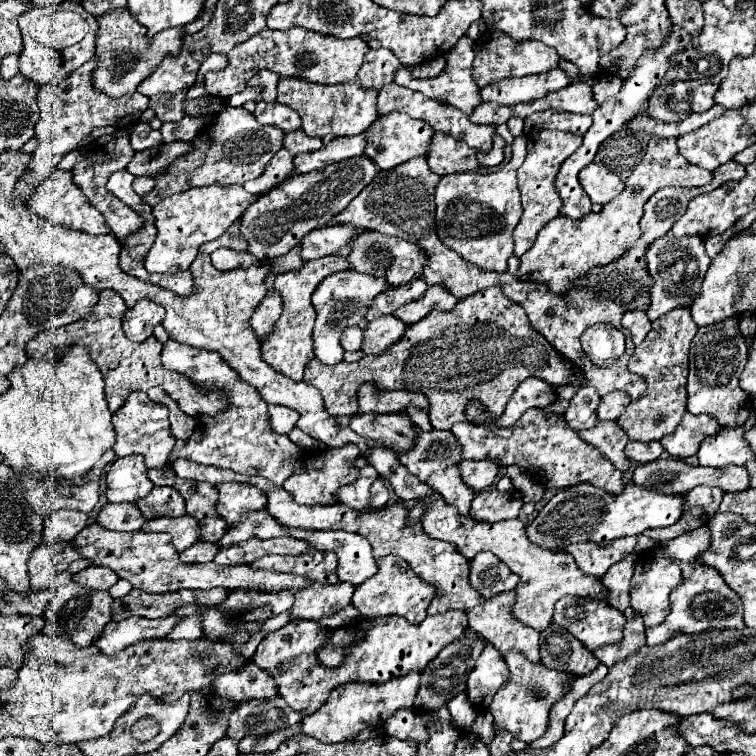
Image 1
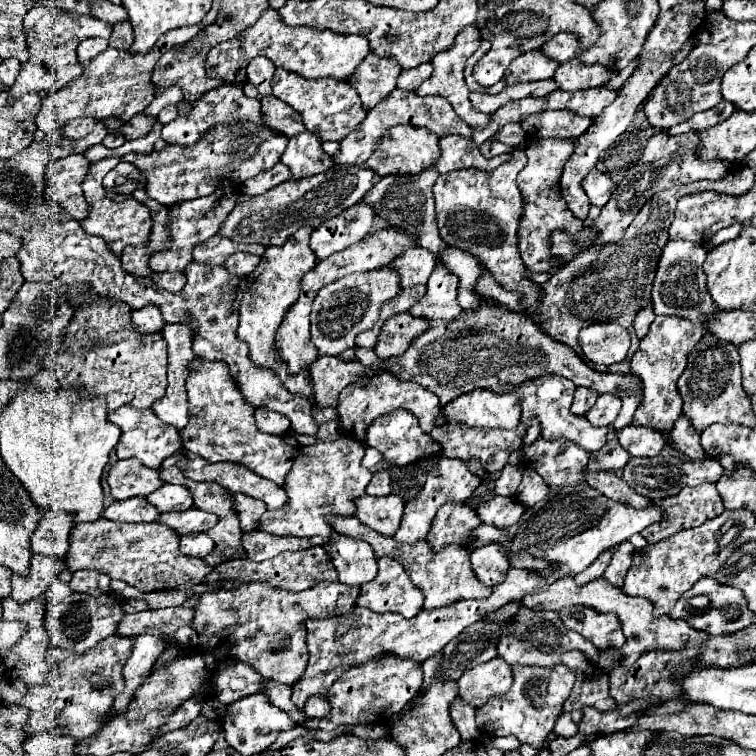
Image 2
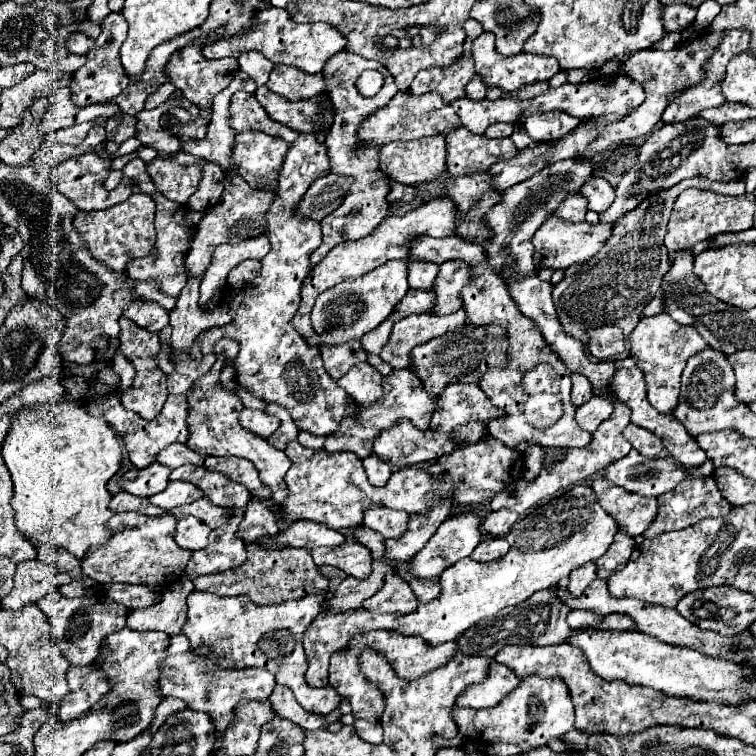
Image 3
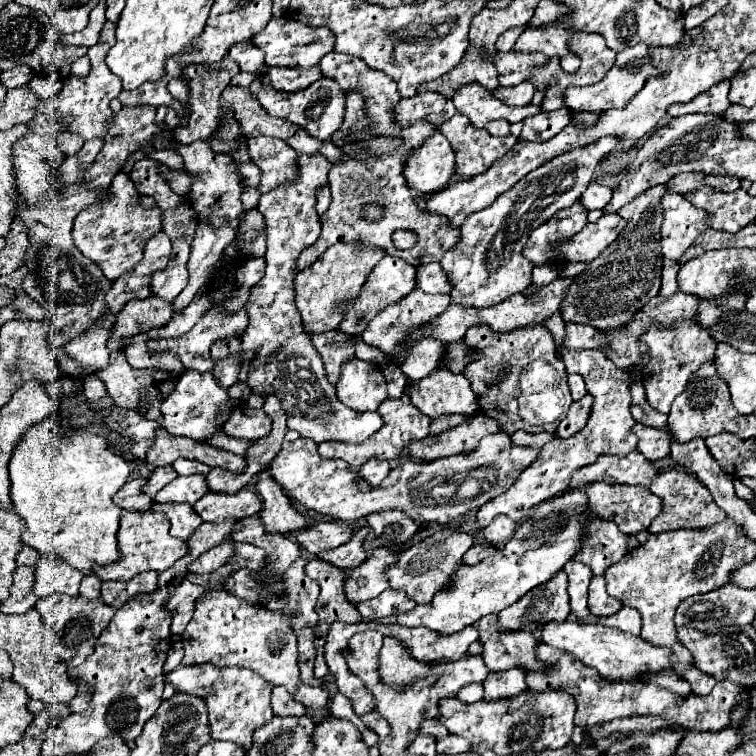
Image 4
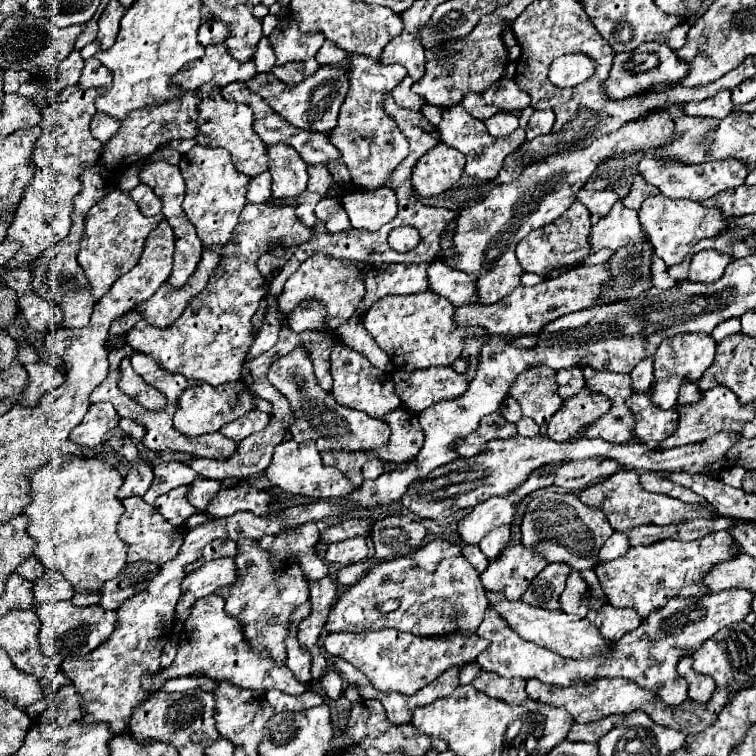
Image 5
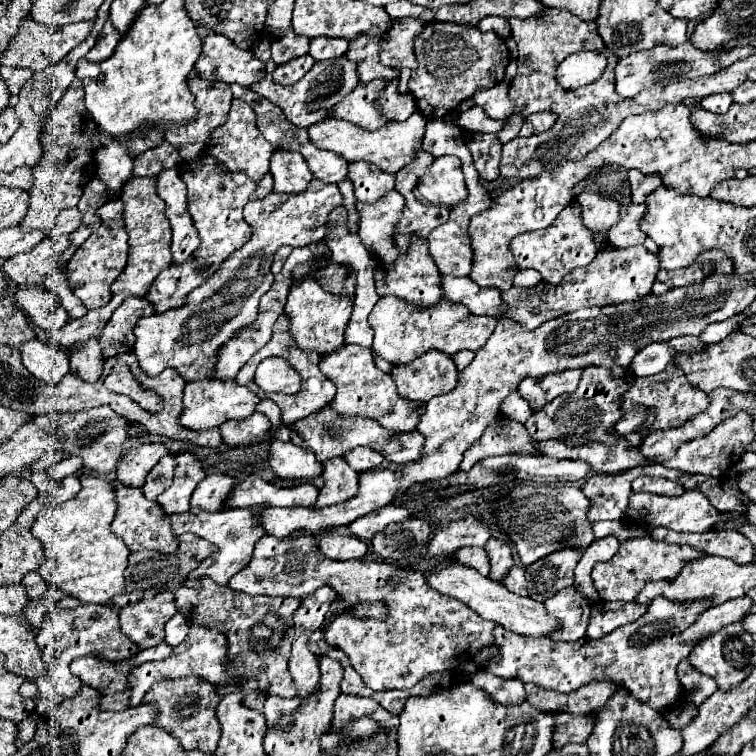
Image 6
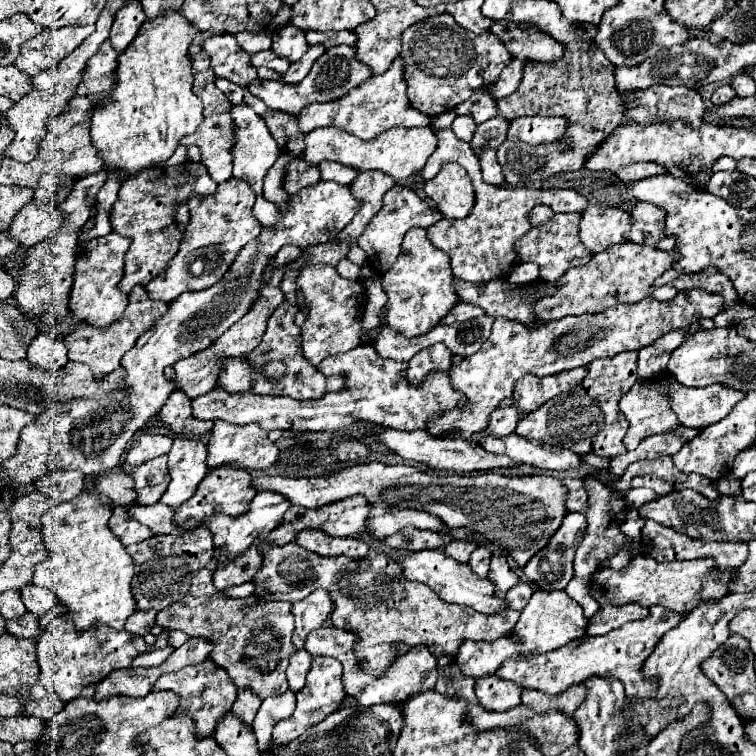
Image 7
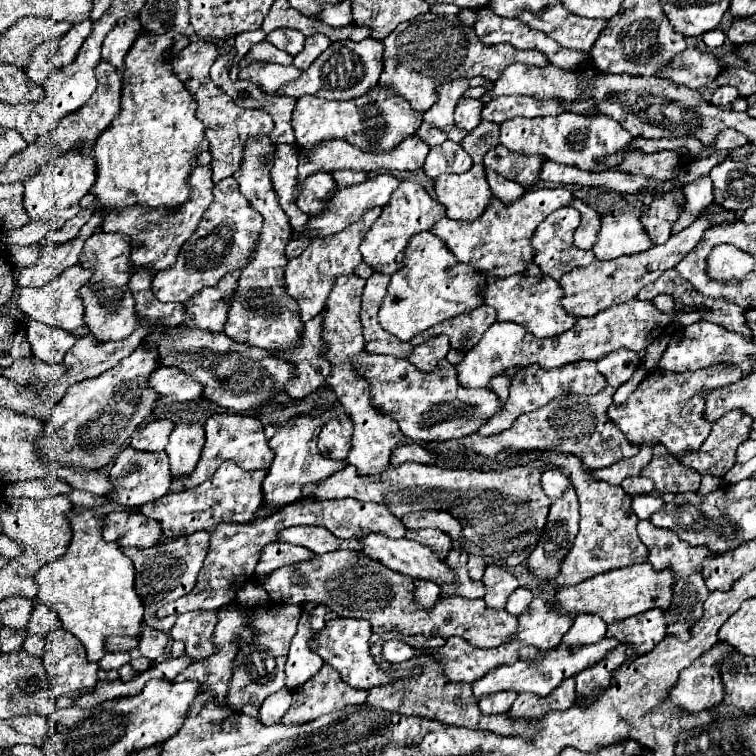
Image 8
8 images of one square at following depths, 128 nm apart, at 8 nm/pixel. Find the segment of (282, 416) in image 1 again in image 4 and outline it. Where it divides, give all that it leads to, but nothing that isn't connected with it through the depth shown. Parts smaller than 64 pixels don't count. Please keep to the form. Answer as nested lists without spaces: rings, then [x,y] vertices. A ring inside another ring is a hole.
[[[238,408],[222,428],[228,436],[256,440],[260,436],[266,436],[266,432],[270,432],[270,426],[272,426],[272,420],[262,408],[260,410]]]

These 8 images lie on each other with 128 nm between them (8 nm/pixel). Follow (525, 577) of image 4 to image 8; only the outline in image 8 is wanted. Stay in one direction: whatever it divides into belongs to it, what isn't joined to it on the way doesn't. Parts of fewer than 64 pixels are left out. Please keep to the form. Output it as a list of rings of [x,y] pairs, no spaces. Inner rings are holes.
[[[518,588],[518,590],[514,592],[514,596],[510,596],[510,602],[508,602],[506,610],[508,610],[510,614],[514,614],[514,616],[520,616],[522,612],[528,610],[532,598],[534,598],[534,596],[532,596],[532,592],[530,592],[528,588]]]

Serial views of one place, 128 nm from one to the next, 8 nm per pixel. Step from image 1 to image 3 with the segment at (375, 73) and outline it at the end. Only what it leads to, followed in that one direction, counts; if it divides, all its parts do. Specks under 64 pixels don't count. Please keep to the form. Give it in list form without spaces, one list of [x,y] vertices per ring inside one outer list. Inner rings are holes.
[[[338,52],[334,54],[332,58],[328,58],[328,62],[324,64],[324,70],[322,70],[322,76],[324,76],[324,84],[326,84],[326,90],[332,98],[332,104],[334,104],[334,110],[336,110],[336,116],[334,116],[334,122],[332,122],[332,128],[328,130],[326,134],[326,148],[328,148],[328,158],[330,158],[330,172],[332,174],[340,174],[340,176],[348,176],[352,178],[352,184],[348,188],[348,194],[344,196],[342,204],[338,206],[336,212],[328,214],[320,224],[322,224],[322,236],[324,236],[324,242],[320,244],[320,248],[316,248],[310,256],[310,262],[312,266],[318,264],[334,246],[338,246],[340,242],[346,242],[346,240],[360,240],[364,238],[366,234],[370,234],[384,218],[390,216],[390,210],[392,210],[392,204],[388,202],[388,192],[394,184],[392,178],[388,178],[378,166],[380,166],[380,144],[362,144],[360,138],[358,138],[358,130],[362,126],[362,122],[372,116],[376,110],[380,110],[382,106],[388,104],[388,100],[398,92],[396,84],[394,84],[394,78],[390,76],[390,72],[378,64],[378,62],[372,62],[372,60],[366,60],[358,54],[352,54],[352,52]],[[366,68],[374,68],[378,70],[382,76],[384,76],[384,86],[380,88],[380,92],[374,96],[374,98],[364,98],[358,90],[356,90],[356,80],[358,76],[366,70]],[[336,218],[342,218],[342,228],[336,228],[334,226],[334,220]]]

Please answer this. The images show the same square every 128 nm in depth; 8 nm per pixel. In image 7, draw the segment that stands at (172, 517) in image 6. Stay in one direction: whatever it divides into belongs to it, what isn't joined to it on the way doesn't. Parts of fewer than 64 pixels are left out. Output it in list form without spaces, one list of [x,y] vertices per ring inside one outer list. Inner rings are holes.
[[[260,490],[254,500],[250,502],[250,508],[246,514],[232,518],[232,516],[214,516],[214,520],[210,520],[210,524],[206,524],[206,528],[212,532],[214,536],[214,546],[216,548],[226,548],[226,552],[230,552],[230,556],[236,556],[238,552],[244,552],[258,536],[270,532],[278,520],[282,520],[284,512],[290,508],[290,500],[284,498],[278,492],[270,492],[270,490]],[[158,502],[152,506],[142,506],[142,504],[132,504],[128,506],[128,514],[138,520],[140,524],[148,526],[154,534],[172,534],[178,536],[184,532],[181,528],[176,528],[172,524],[172,508]]]

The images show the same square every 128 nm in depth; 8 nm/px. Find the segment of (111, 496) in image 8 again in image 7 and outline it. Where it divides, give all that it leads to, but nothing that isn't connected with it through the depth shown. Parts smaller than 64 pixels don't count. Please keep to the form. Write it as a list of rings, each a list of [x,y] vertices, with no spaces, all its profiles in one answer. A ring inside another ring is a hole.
[[[164,454],[144,464],[138,464],[128,472],[128,476],[134,480],[134,492],[136,492],[138,504],[160,502],[162,494],[170,484],[166,462],[168,462],[168,456]]]

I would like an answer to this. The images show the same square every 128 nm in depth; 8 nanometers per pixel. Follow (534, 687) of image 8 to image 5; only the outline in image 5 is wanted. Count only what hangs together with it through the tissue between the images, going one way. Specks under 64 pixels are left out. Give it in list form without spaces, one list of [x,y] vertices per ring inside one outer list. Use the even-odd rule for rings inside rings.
[[[740,588],[722,590],[718,594],[704,594],[698,598],[670,598],[666,606],[650,612],[650,616],[642,620],[642,624],[634,632],[628,632],[624,638],[614,640],[606,656],[586,660],[562,658],[548,648],[526,642],[518,634],[514,634],[514,630],[496,612],[486,612],[482,624],[478,626],[478,634],[486,636],[486,640],[490,640],[490,646],[480,654],[480,658],[476,658],[476,662],[482,666],[482,670],[494,672],[502,678],[536,678],[544,684],[554,684],[560,688],[568,688],[580,680],[594,682],[600,678],[626,678],[654,692],[664,704],[676,706],[688,698],[688,684],[676,672],[678,660],[684,656],[692,656],[692,652],[698,650],[720,628],[744,620],[744,616],[750,612],[752,598],[752,592],[742,592]]]

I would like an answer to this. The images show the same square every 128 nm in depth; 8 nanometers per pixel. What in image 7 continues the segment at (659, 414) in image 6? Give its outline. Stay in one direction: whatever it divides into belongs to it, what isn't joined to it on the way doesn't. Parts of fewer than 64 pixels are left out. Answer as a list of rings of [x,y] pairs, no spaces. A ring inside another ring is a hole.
[[[672,380],[670,398],[678,420],[688,428],[706,428],[730,414],[732,406],[746,394],[722,384],[710,384],[706,388],[686,388]]]

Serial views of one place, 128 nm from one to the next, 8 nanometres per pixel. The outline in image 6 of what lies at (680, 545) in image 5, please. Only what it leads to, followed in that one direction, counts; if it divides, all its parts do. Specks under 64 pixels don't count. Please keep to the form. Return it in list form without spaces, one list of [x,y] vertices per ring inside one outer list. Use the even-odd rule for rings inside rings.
[[[650,536],[642,538],[628,538],[620,542],[618,552],[606,560],[606,562],[596,562],[592,570],[592,580],[598,590],[598,594],[604,600],[620,600],[620,602],[634,602],[634,596],[642,590],[642,586],[650,580],[670,580],[674,578],[682,564],[702,558],[704,554],[698,550],[692,550],[690,546],[678,546],[678,544],[666,544],[666,542],[656,542]]]

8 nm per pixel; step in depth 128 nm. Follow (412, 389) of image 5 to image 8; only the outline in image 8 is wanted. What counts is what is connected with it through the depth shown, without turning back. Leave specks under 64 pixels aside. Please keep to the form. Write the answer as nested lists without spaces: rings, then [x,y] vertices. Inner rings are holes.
[[[440,334],[440,336],[426,340],[424,344],[416,346],[410,356],[410,362],[422,372],[432,372],[434,366],[438,364],[438,360],[442,360],[448,354],[448,350],[450,350],[450,342],[448,342],[446,334]]]

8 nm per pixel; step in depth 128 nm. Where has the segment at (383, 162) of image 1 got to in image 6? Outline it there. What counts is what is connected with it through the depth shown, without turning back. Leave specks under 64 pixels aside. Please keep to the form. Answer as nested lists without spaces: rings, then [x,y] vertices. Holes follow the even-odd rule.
[[[456,156],[436,158],[430,172],[426,172],[426,176],[422,176],[418,182],[418,190],[428,202],[446,208],[466,200],[468,190],[464,184],[460,160]]]

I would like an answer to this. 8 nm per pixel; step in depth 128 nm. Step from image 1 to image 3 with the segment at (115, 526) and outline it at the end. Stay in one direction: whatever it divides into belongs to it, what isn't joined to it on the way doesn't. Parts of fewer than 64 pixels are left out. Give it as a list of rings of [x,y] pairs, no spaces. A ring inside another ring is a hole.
[[[118,492],[112,500],[110,500],[110,508],[114,512],[140,512],[140,514],[148,514],[148,516],[158,516],[164,510],[150,504],[148,498],[136,498],[130,492]]]

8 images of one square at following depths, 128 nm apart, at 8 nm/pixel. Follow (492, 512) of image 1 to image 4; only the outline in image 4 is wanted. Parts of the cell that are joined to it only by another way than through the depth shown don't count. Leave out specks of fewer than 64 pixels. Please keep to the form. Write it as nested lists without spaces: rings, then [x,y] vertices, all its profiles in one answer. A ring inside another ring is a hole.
[[[496,516],[496,518],[482,530],[482,534],[484,534],[484,540],[486,540],[488,544],[496,546],[498,542],[510,540],[512,534],[514,534],[514,528],[516,528],[516,524],[514,524],[510,518],[506,518],[506,516]]]

